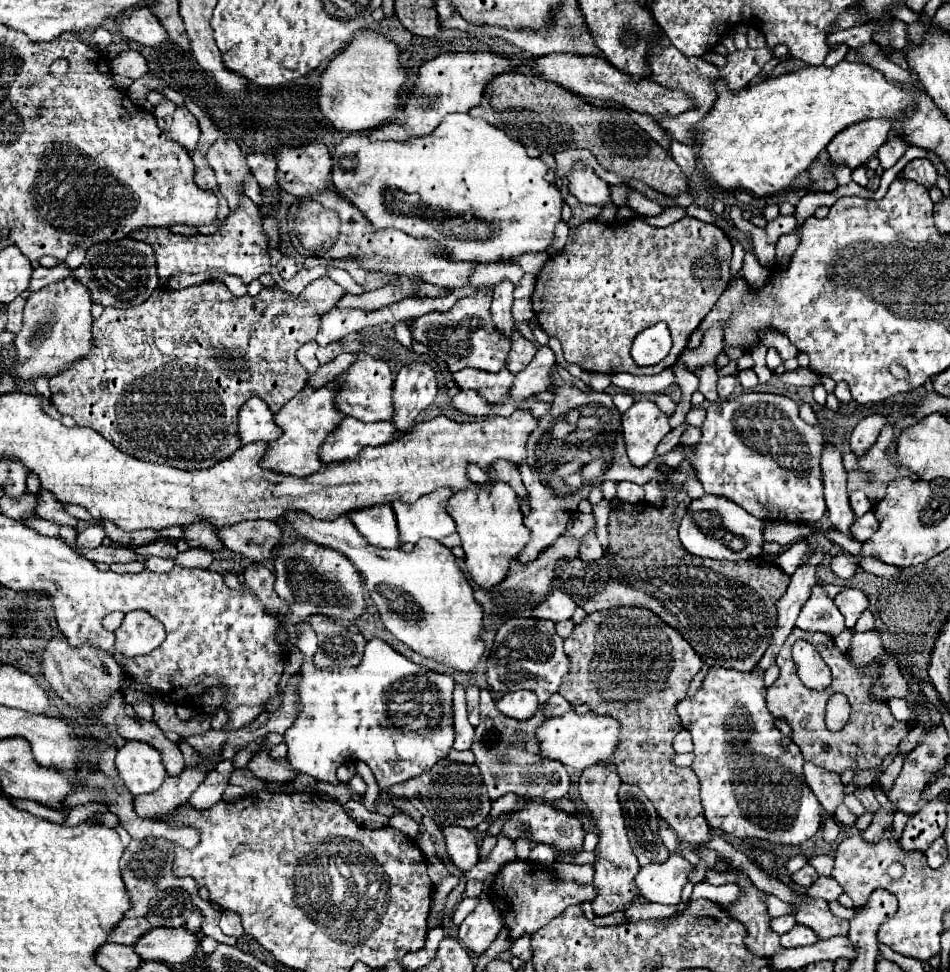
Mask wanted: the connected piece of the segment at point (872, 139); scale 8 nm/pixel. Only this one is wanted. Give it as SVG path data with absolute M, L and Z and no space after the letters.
M866 120L836 134L826 146L832 164L846 164L850 170L864 166L870 156L888 140L890 120Z

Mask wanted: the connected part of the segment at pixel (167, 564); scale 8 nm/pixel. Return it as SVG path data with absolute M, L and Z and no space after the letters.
M148 556L148 558L144 560L144 566L146 566L146 570L150 570L150 572L168 572L168 570L174 566L174 560L172 560L172 558Z

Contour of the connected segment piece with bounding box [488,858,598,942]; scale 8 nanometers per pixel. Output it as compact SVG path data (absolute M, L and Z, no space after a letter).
M512 860L500 868L500 872L494 876L492 888L488 892L488 898L494 902L494 906L500 910L504 924L508 928L510 940L518 940L524 934L534 934L538 928L546 926L552 918L562 914L570 904L582 904L592 902L598 896L598 890L592 882L578 884L574 880L560 880L556 872L542 864L534 864L530 860Z

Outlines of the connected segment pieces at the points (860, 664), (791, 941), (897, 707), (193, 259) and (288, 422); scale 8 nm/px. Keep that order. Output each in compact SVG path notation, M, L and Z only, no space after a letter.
M870 630L870 632L864 632L864 634L858 634L854 632L852 640L850 640L850 648L848 648L848 656L852 660L852 664L856 668L866 668L870 666L882 652L882 640L880 640L880 634Z
M796 924L788 934L780 936L780 946L784 946L784 948L790 948L790 946L810 946L816 940L818 940L818 936L814 936L812 928Z
M890 698L890 700L888 700L888 706L890 706L890 712L892 712L892 716L894 716L896 720L916 720L918 714L928 712L928 710L922 708L922 706L910 708L910 706L906 704L906 700L902 700L902 698Z
M242 196L236 210L228 214L230 224L224 222L218 226L212 234L194 234L194 236L182 236L172 234L168 228L138 228L128 232L128 238L140 240L152 246L156 256L156 268L160 286L164 286L166 280L170 280L176 274L204 274L204 272L224 272L238 276L244 284L250 284L252 280L258 280L262 274L268 274L272 268L272 262L268 258L270 246L268 236L262 228L262 216L260 208L248 198Z
M326 384L324 388L312 390L306 386L298 396L294 396L288 404L280 408L280 412L274 414L274 422L278 428L282 428L282 436L274 442L268 444L264 456L262 456L262 468L278 474L290 474L296 478L310 476L322 468L322 462L318 458L318 448L322 446L322 440L338 426L344 416L332 406L332 396L334 396L334 384Z

